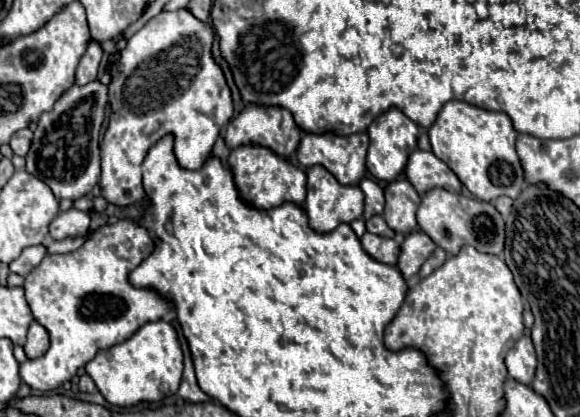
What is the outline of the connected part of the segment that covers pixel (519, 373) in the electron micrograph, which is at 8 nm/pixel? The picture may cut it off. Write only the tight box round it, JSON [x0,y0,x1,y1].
[505,334,537,384]

